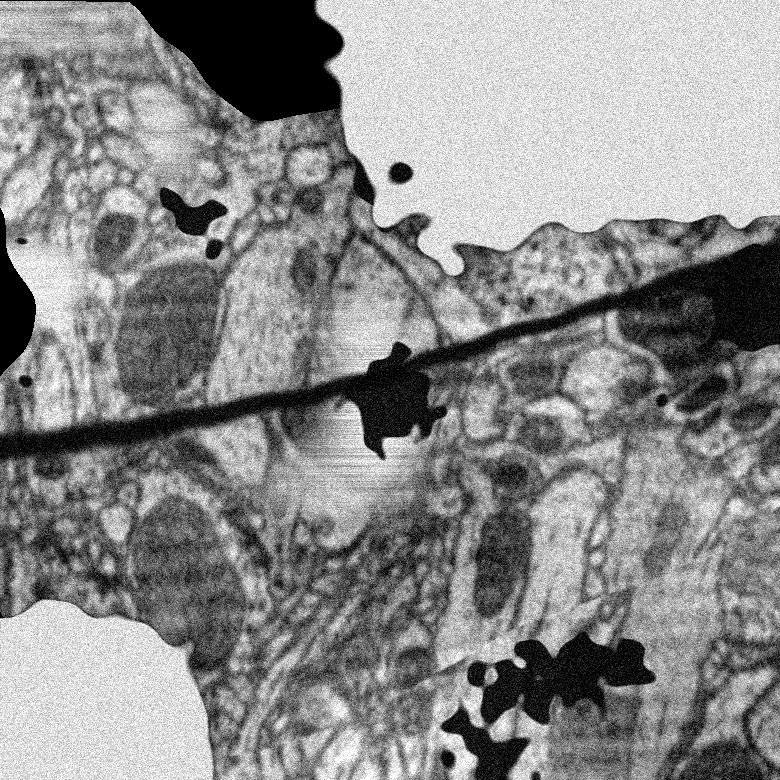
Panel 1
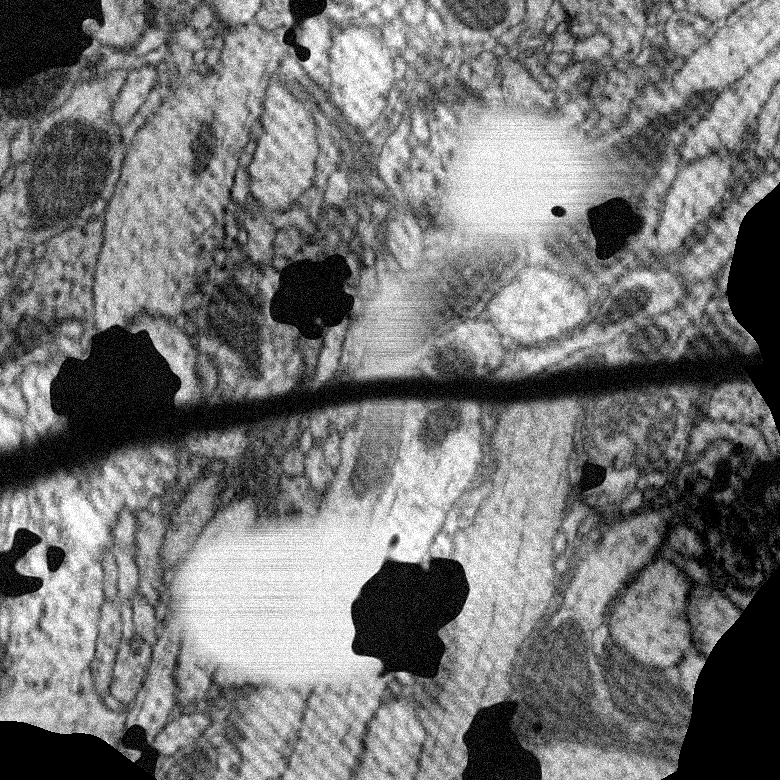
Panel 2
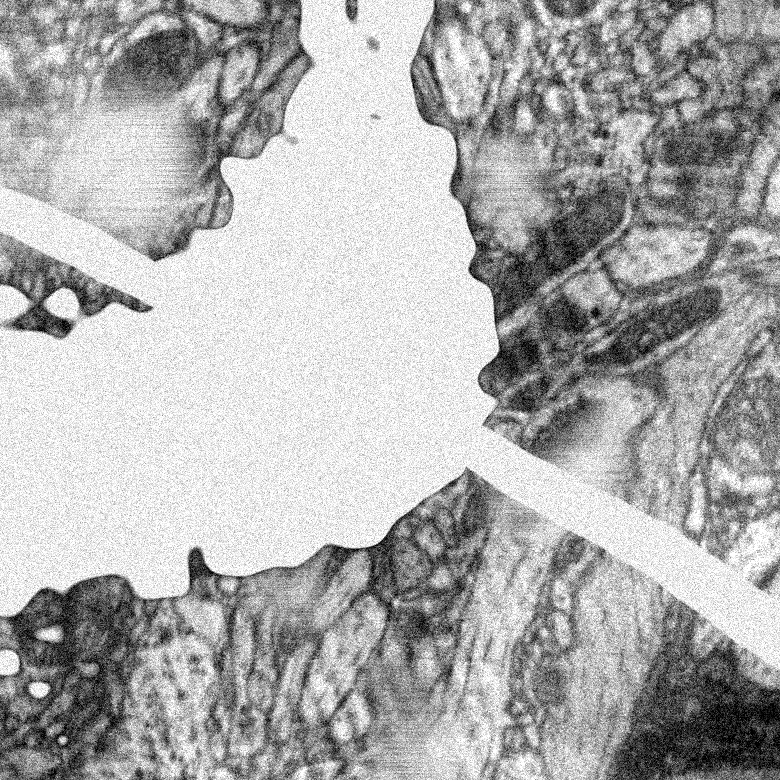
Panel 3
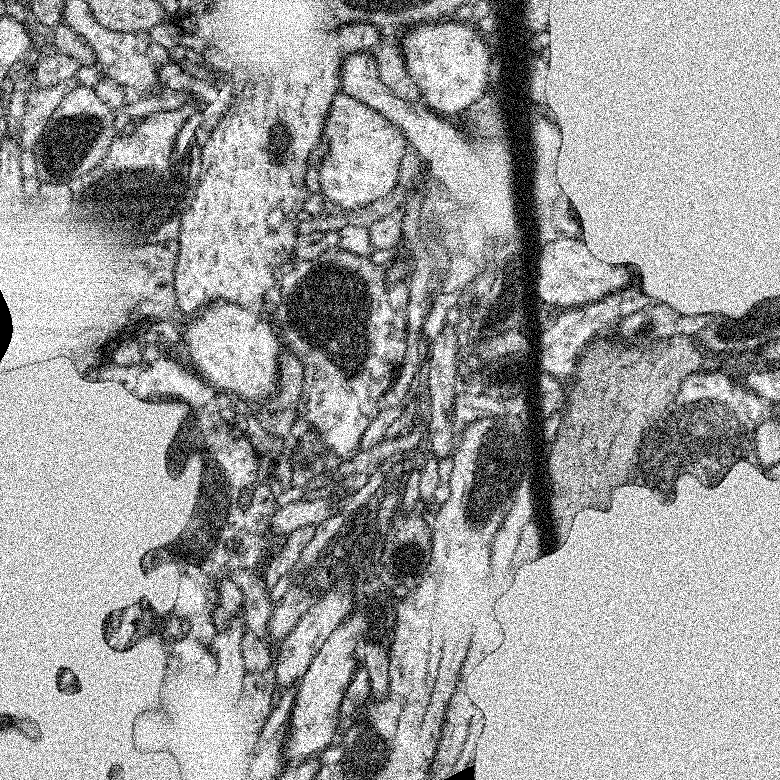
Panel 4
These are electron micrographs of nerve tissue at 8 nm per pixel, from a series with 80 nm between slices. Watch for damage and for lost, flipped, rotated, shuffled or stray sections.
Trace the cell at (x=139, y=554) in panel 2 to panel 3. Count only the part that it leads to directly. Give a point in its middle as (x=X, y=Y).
(x=265, y=662)

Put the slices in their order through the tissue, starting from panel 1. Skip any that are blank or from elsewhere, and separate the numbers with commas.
1, 4, 2, 3

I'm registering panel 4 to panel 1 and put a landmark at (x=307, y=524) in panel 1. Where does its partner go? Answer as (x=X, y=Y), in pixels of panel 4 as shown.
(x=303, y=419)

